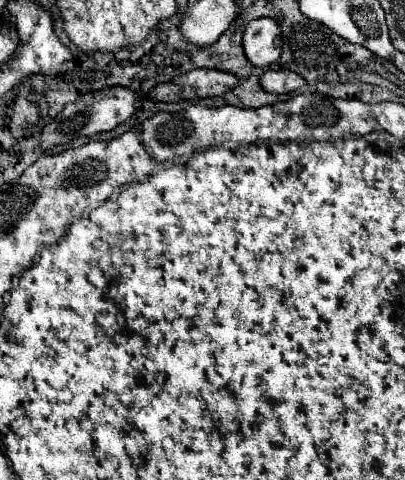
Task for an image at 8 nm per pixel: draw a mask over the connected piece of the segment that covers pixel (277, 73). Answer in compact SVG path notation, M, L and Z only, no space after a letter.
M266 70L260 82L264 90L270 90L272 94L290 94L306 86L306 80L292 70Z

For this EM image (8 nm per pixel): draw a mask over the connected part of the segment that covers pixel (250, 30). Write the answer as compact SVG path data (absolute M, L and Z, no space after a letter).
M256 18L244 30L244 54L258 66L268 68L282 54L282 32L276 20Z

